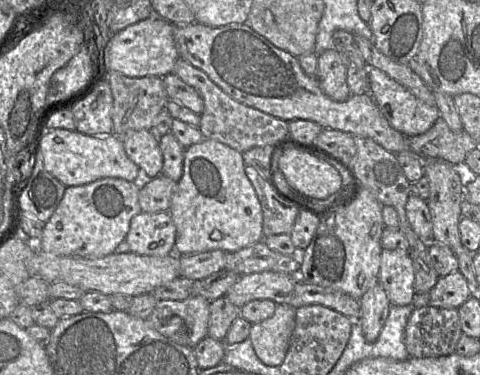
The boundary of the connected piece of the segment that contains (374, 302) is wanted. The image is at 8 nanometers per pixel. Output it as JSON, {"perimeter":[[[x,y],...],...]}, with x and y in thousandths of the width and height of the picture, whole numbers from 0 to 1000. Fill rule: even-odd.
{"perimeter":[[[785,755],[748,800],[748,861],[756,896],[769,915],[785,907],[817,816],[796,763]]]}

